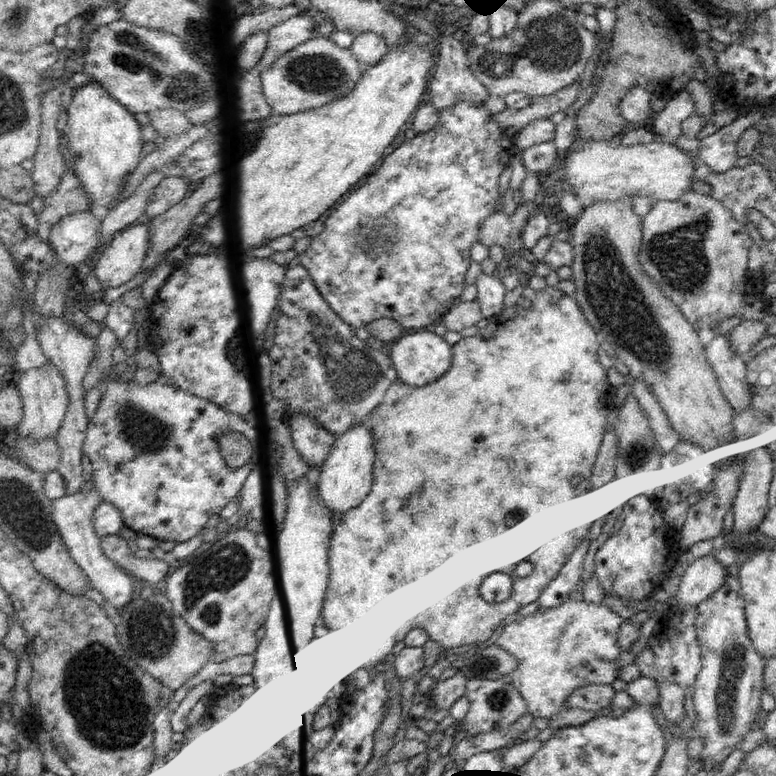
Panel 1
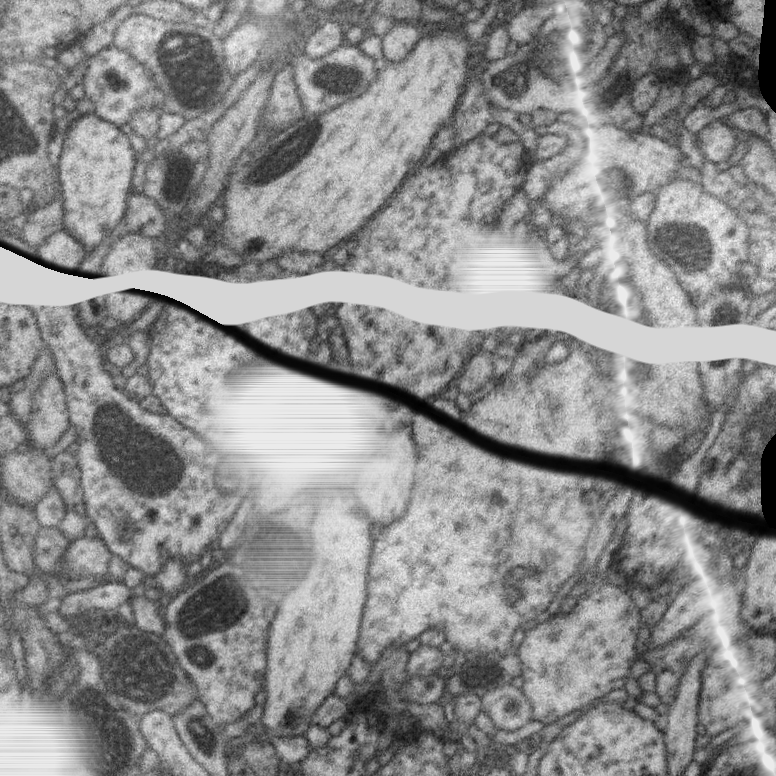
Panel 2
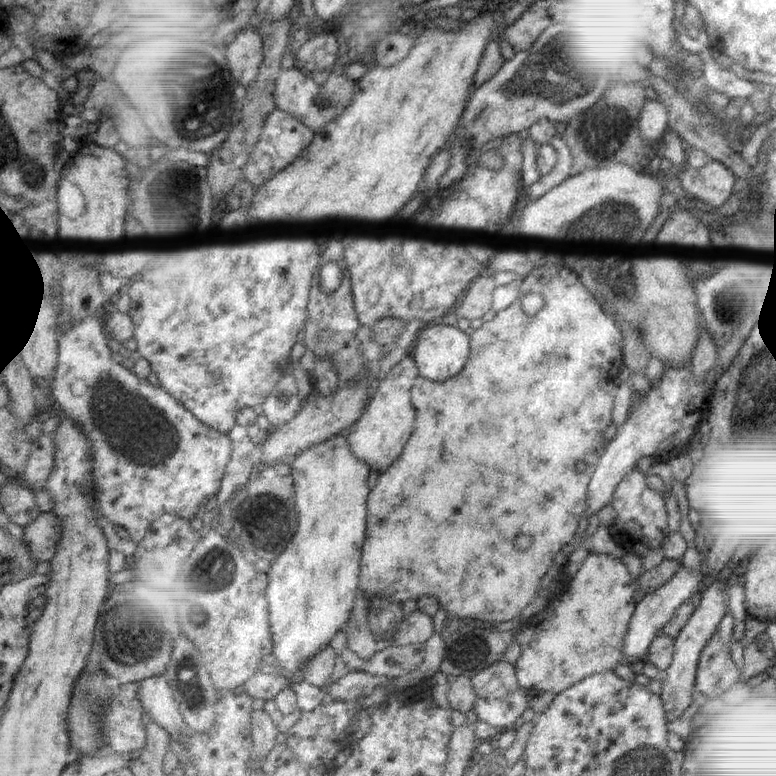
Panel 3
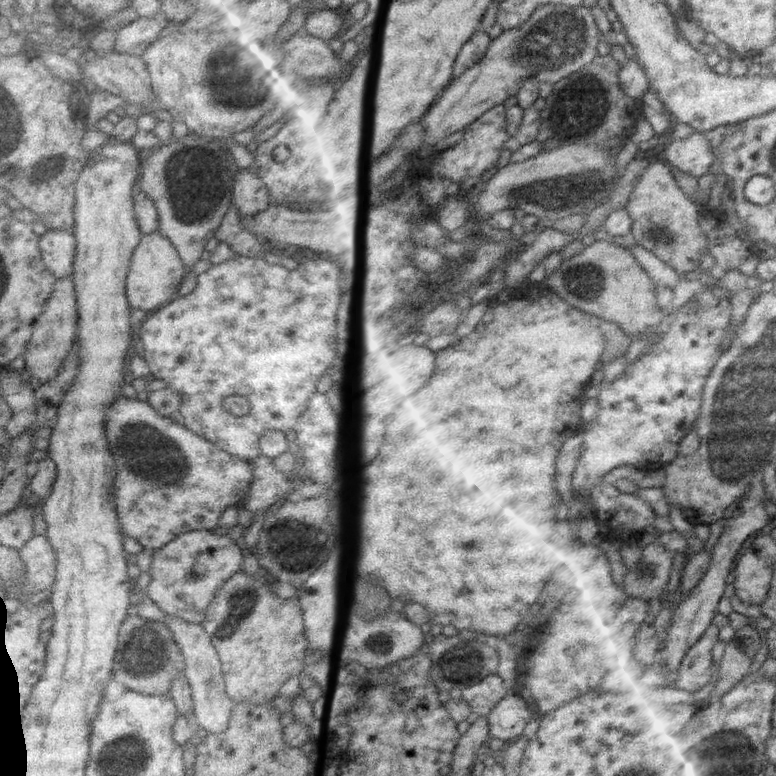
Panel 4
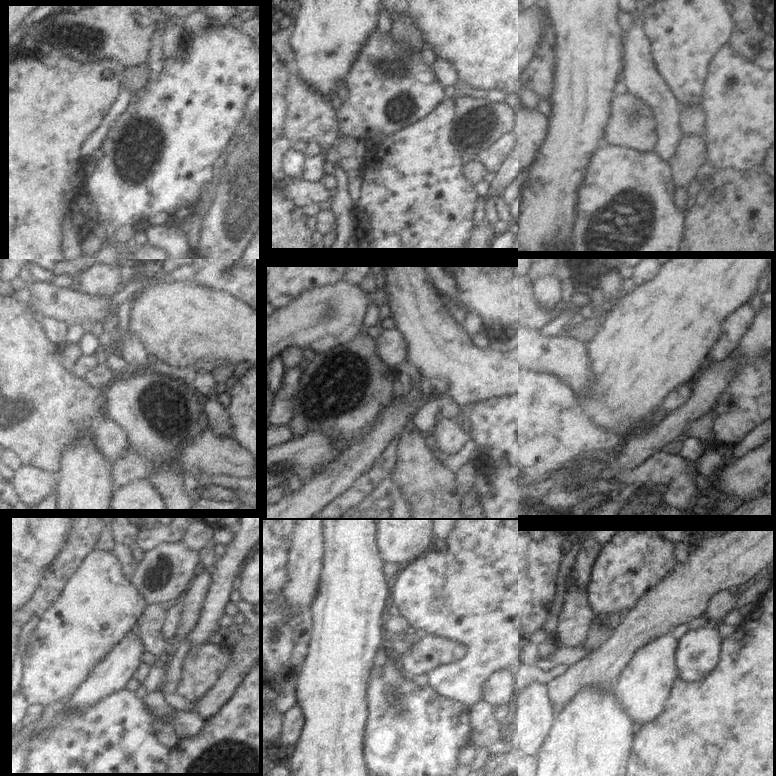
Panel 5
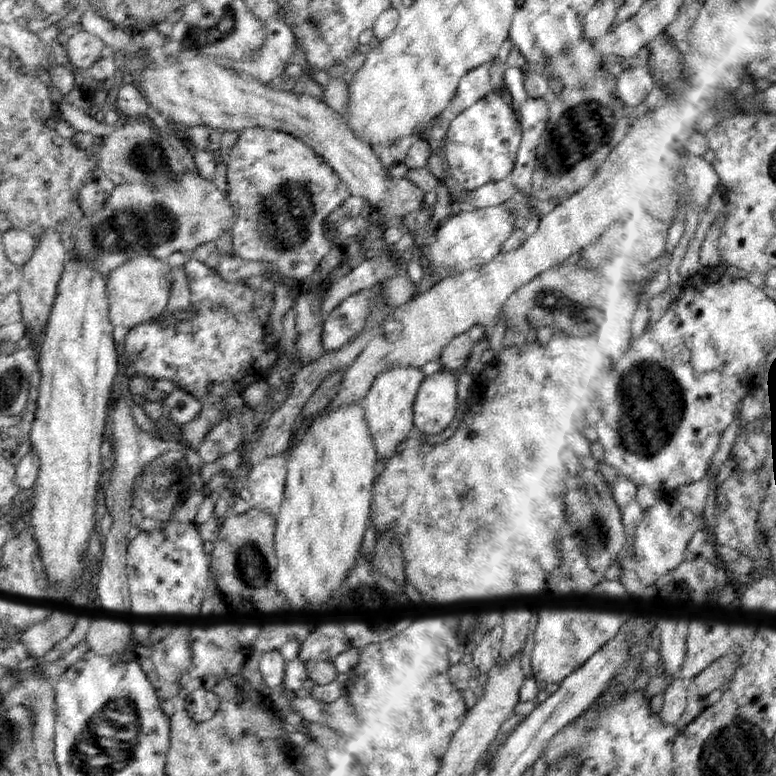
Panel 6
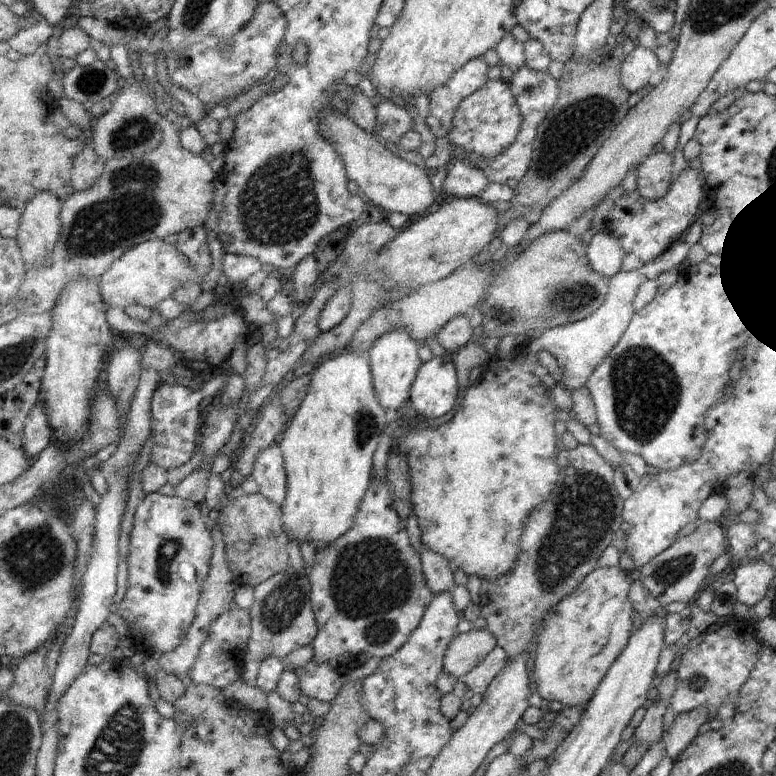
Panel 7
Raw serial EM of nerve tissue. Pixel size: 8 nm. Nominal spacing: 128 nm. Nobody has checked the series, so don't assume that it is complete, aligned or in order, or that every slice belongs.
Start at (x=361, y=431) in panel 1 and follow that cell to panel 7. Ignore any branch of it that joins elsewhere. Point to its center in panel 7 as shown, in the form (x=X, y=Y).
(x=395, y=356)

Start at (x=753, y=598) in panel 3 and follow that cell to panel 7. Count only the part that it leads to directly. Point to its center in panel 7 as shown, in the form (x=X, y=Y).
(x=752, y=579)

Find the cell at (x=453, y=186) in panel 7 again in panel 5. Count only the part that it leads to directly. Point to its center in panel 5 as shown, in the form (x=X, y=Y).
(x=275, y=437)

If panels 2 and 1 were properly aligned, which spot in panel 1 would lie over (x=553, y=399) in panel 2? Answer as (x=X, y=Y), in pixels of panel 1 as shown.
(x=542, y=340)

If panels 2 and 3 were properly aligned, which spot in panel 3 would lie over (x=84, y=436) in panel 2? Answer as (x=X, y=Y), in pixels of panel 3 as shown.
(x=77, y=405)

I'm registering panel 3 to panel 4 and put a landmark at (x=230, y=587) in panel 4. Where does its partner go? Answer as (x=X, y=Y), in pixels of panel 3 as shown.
(x=204, y=566)

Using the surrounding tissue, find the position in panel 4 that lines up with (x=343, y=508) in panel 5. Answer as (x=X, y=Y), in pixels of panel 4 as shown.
(x=573, y=231)

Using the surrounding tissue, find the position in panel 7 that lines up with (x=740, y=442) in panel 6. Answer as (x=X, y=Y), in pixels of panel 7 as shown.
(x=738, y=428)

